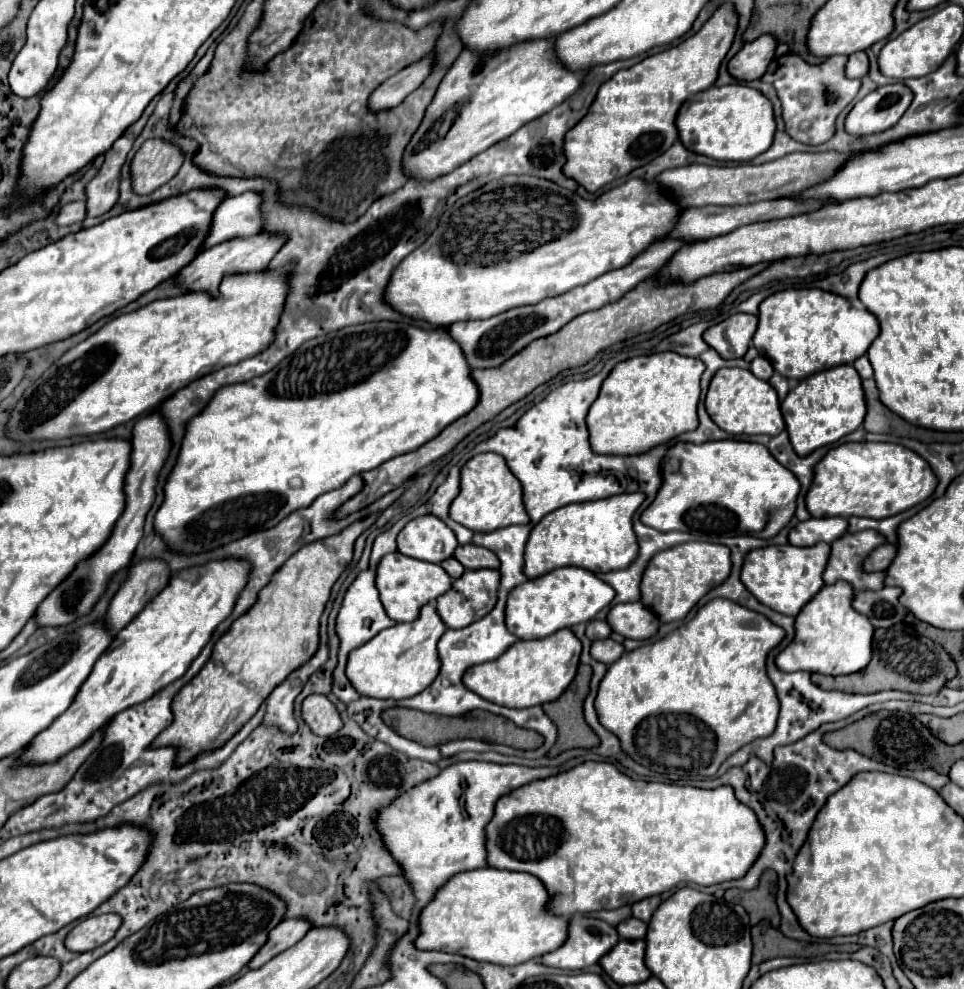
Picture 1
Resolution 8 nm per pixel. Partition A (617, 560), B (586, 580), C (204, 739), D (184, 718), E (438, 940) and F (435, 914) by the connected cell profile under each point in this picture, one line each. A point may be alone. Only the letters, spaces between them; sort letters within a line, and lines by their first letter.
A
B
C D
E F

